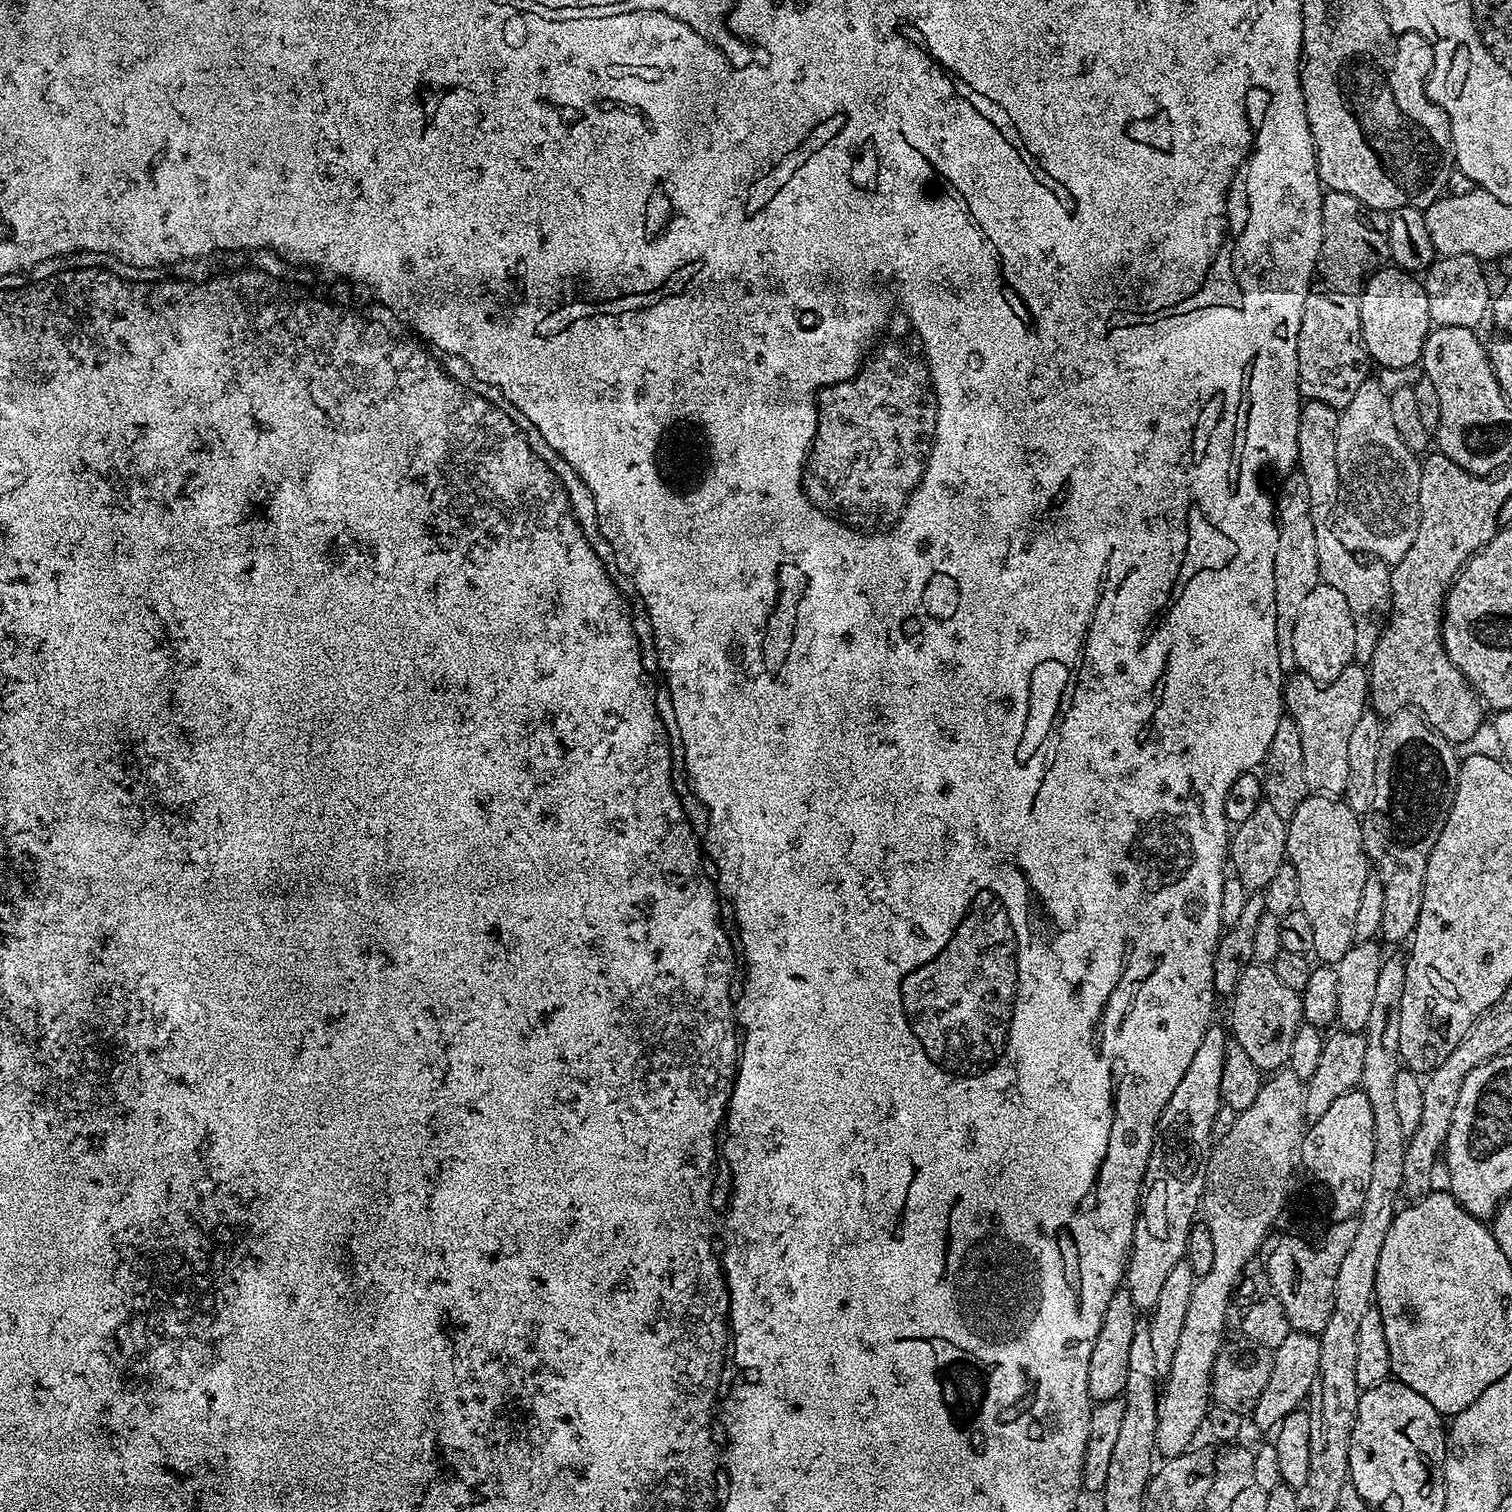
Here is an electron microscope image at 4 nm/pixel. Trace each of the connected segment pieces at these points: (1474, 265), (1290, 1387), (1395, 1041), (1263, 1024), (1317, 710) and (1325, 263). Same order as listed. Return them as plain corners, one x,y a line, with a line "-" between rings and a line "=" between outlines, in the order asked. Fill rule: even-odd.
1466,254
1440,256
1423,273
1422,283
1430,302
1430,318
1438,328
1475,329
1490,312
1488,280
1484,277
1485,265
=
1291,1331
1286,1338
1286,1342
1282,1342
1273,1351
1272,1369
1270,1370
1270,1382
1266,1382
1266,1390
1256,1399
1255,1408
1251,1409
1250,1420
1257,1424
1260,1428
1275,1429
1284,1419
1292,1412
1297,1411
1301,1407
1300,1404
1308,1396
1308,1391
1315,1389
1318,1384
1320,1374
1320,1342
1313,1333
=
1385,959
1380,965
1378,983
1374,989
1374,1006
1370,1006
1370,1018
1366,1029
1368,1049
1364,1073
1360,1079
1366,1098
1370,1098
1370,1106
1374,1110
1374,1162
1370,1166
1370,1186
1366,1186
1366,1198
1362,1202
1358,1219
1358,1234
1354,1234
1354,1243
1346,1250
1346,1258
1342,1258
1342,1266
1338,1270
1338,1282
1334,1302
1339,1300
1374,1300
1376,1295
1376,1275
1378,1274
1378,1258
1382,1258
1382,1246
1386,1242
1386,1234
1392,1225
1392,1218
1398,1208
1396,1199
1401,1199
1404,1183
1402,1170
1406,1166
1408,1142
1400,1125
1396,1103
1394,1102
1394,1082
1402,1070
1400,1059
1400,1019
1402,1018
1402,990
1406,986
1406,967
1396,960
=
1253,962
1246,966
1246,970
1242,970
1242,978
1238,978
1236,991
1232,993
1230,1003
1230,1032
1234,1043
1242,1046
1242,1050
1250,1054
1250,1062
1254,1062
1254,1066
1258,1066
1265,1073
1272,1074
1283,1069
1290,1058
1294,1036
1304,1023
1300,993
1290,990
1290,986
1285,986
1279,980
1278,974
1274,974
1271,964
=
1349,666
1332,683
1316,683
1306,675
1296,674
1286,684
1286,712
1295,720
1302,734
1306,782
1313,793
1322,796
1336,798
1348,791
1350,733
1370,700
1369,673
1356,667
1360,666
=
1331,190
1324,192
1322,202
1322,250
1316,264
1319,279
1324,279
1329,289
1347,296
1363,292
1368,277
1380,271
1389,259
1388,219
1376,208
1368,208
1358,198

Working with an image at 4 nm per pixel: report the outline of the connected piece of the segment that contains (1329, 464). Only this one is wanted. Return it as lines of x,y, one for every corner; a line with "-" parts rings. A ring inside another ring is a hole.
1308,400
1301,407
1298,422
1298,472
1304,477
1304,485
1310,494
1310,518
1314,522
1314,534
1318,546
1318,566
1320,579
1342,592
1353,615
1355,659
1360,662
1371,661
1380,634
1386,627
1386,617
1392,606
1392,577
1389,565
1383,562
1365,562
1358,558
1342,542
1337,540
1330,517
1340,493
1338,474
1338,422
1340,412
1317,400
-
1361,560
1361,561
1360,561
-
1368,563
1368,564
1363,564

